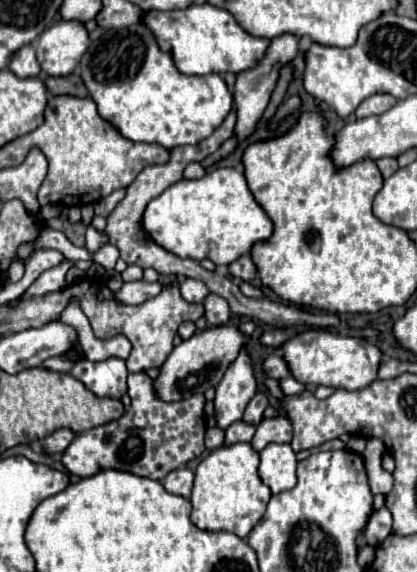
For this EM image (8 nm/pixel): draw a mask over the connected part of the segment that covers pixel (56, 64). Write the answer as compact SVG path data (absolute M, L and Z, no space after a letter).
M58 20L38 38L36 56L46 76L68 76L88 50L88 30L78 20Z

